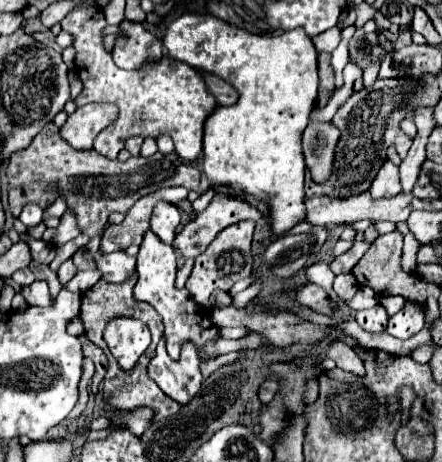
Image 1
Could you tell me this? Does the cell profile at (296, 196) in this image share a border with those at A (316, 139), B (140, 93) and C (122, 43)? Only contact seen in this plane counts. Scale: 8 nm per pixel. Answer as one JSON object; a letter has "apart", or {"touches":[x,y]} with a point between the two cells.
{"A":{"touches":[302,149]},"B":{"touches":[202,131]},"C":{"touches":[162,46]}}

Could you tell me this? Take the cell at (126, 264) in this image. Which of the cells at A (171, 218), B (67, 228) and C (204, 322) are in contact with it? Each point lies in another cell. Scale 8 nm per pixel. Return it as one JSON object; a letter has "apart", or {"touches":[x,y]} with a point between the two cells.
{"A":"apart","B":"apart","C":{"touches":[135,265]}}

